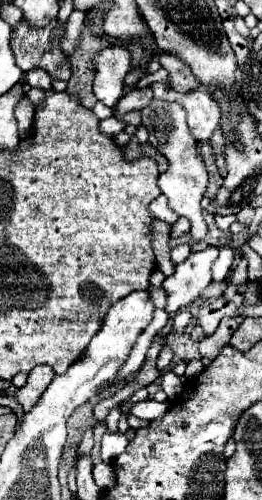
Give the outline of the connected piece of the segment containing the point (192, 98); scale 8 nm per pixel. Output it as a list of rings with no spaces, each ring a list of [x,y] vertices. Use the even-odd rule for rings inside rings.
[[[164,82],[150,84],[154,92],[154,100],[166,100],[166,102],[178,102],[188,112],[188,128],[196,142],[210,140],[216,126],[220,124],[220,108],[206,94],[206,90],[190,90],[190,92],[176,92],[168,88]]]

